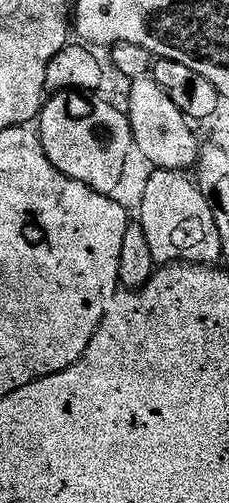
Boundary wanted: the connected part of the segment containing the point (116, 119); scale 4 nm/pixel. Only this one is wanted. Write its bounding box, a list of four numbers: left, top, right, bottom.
[36,91,135,195]

